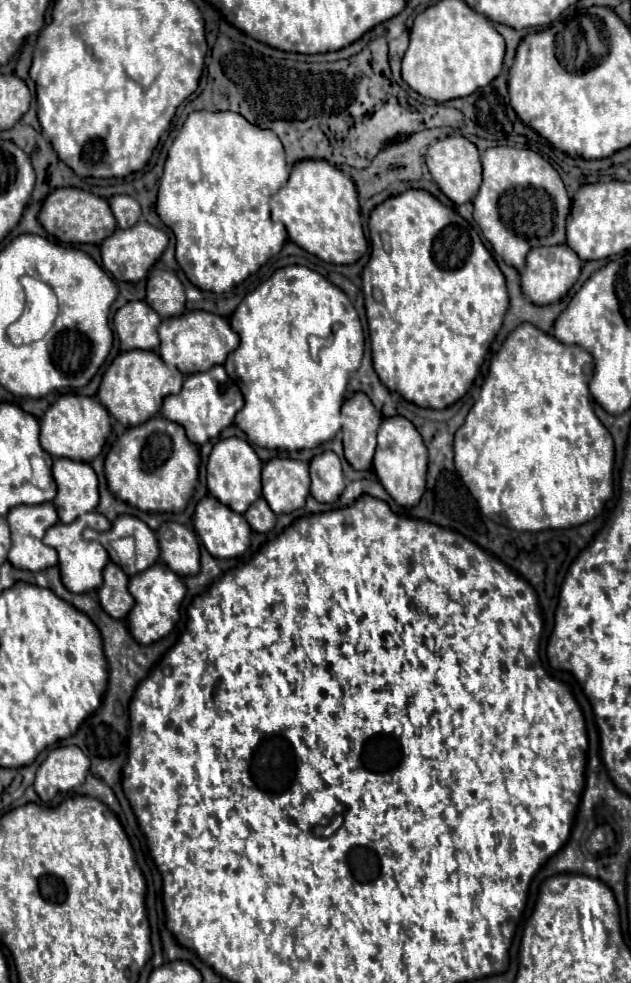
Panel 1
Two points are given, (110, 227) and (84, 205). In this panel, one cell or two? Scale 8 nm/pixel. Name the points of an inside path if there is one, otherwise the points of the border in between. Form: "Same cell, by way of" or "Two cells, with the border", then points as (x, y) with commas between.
Same cell, by way of (102, 210)

